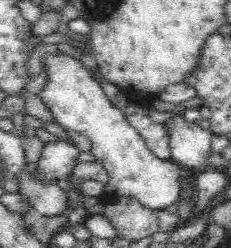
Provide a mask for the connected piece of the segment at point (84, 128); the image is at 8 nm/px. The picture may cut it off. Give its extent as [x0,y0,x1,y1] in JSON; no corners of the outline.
[39,54,181,209]

